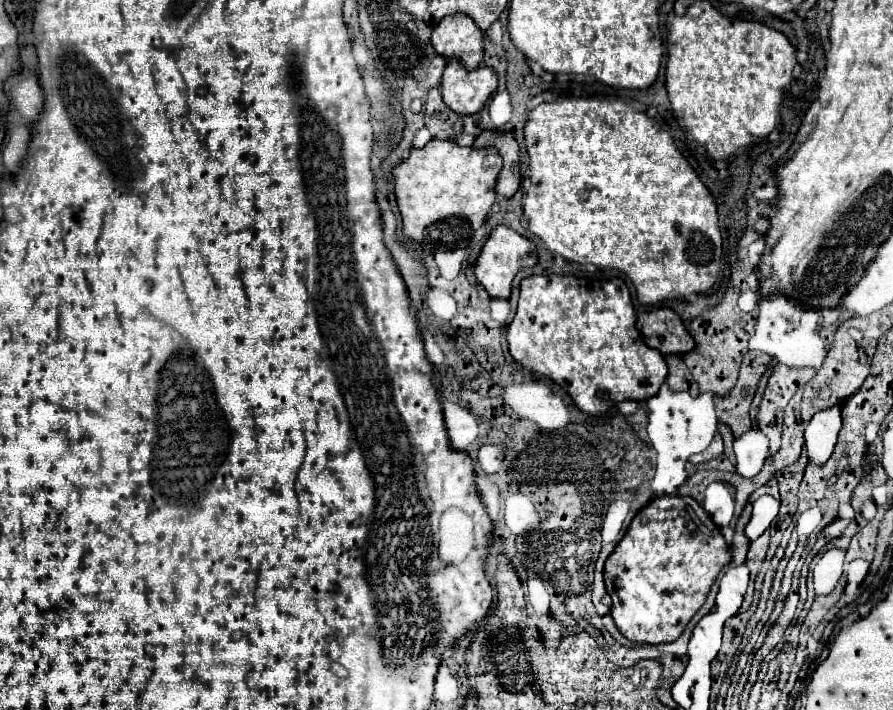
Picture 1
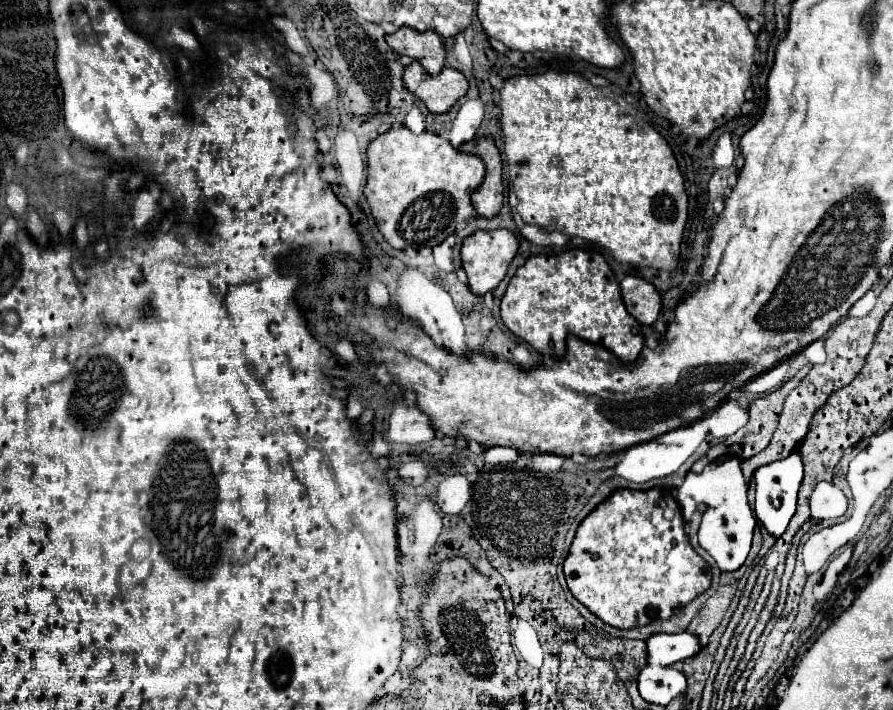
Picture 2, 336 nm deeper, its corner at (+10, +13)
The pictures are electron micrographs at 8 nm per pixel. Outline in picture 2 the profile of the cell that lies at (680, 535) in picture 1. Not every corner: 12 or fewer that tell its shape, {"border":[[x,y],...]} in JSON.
{"border":[[616,490],[564,560],[614,628],[670,618],[710,588],[678,502]]}

